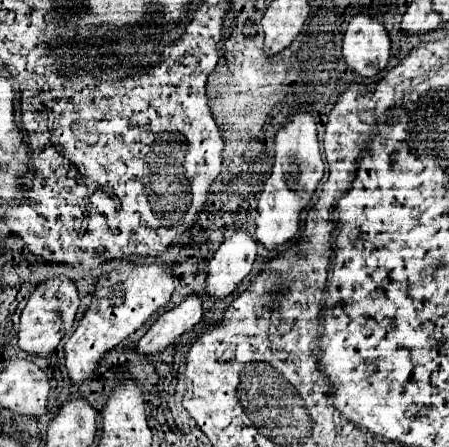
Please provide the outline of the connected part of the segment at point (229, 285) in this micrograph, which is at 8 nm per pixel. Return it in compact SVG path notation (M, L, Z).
M237 229L215 253L207 265L205 295L211 299L225 299L231 295L243 279L253 271L257 255L257 243L245 229Z

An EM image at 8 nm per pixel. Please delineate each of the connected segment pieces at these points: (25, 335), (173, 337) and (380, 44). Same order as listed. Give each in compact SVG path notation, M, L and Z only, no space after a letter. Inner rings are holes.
M53 279L53 281L41 283L33 291L27 307L21 313L19 347L29 355L49 357L59 345L59 341L71 331L77 309L79 309L79 293L77 293L77 287L69 279Z
M189 295L181 305L171 311L165 311L151 329L141 337L135 351L139 355L157 355L165 351L169 345L175 345L177 339L189 333L203 317L201 297Z
M363 13L355 15L343 35L343 57L347 69L361 77L373 77L377 71L385 69L389 55L389 33L377 17ZM371 65L377 69L367 69Z

